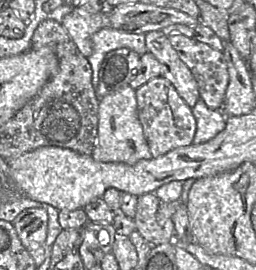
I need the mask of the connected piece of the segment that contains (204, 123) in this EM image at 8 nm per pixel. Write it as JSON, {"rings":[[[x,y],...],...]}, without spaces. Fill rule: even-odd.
{"rings":[[[201,99],[192,107],[192,112],[197,125],[193,144],[211,140],[226,126],[227,116],[222,110],[209,108]]]}

